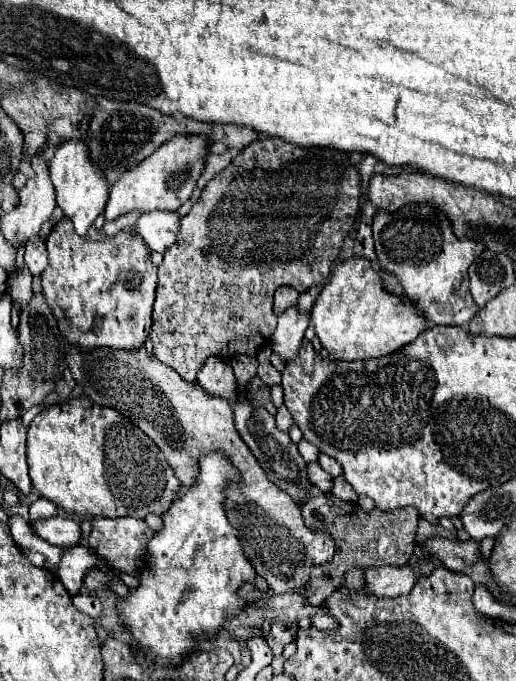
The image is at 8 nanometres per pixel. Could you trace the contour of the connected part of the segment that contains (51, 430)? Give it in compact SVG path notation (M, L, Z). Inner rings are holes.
M72 397L68 401L46 407L36 415L28 427L28 467L34 489L40 497L76 515L94 517L136 517L144 519L148 513L162 515L176 495L180 495L180 481L164 459L156 443L140 431L130 419L116 409L100 407L88 397Z

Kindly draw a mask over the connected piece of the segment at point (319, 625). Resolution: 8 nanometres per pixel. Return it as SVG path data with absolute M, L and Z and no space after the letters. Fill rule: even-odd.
M326 613L324 615L312 615L310 623L312 623L312 627L319 630L334 630L338 627L338 622L333 617L328 617Z

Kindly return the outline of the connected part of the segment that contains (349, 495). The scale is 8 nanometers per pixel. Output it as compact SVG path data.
M336 477L336 479L334 479L332 495L336 495L336 497L338 497L338 499L342 499L342 501L352 501L352 503L356 503L356 501L358 501L356 491L352 491L352 485L350 485L344 477Z

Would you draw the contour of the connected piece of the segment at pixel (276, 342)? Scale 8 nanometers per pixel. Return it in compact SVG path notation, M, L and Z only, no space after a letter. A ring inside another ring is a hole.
M296 305L286 307L284 313L278 317L278 327L270 337L270 347L282 357L282 361L290 361L298 353L308 323L310 313L300 313Z

